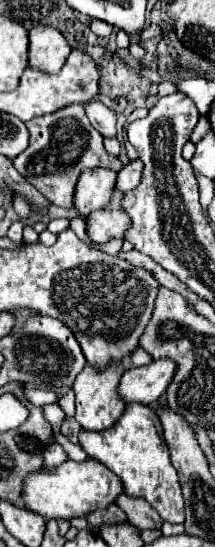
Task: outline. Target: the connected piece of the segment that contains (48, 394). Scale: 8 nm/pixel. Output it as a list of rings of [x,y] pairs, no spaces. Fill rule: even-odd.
[[[25,388],[24,393],[27,400],[36,406],[52,404],[58,401],[58,394],[51,389]]]

